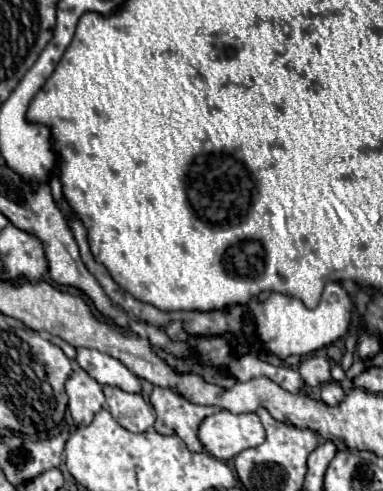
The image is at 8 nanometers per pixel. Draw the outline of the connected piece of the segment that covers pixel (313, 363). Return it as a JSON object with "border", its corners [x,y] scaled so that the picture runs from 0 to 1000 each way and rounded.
{"border":[[[804,725],[783,737],[778,758],[804,786],[836,786],[862,774],[862,741],[841,725]]]}

